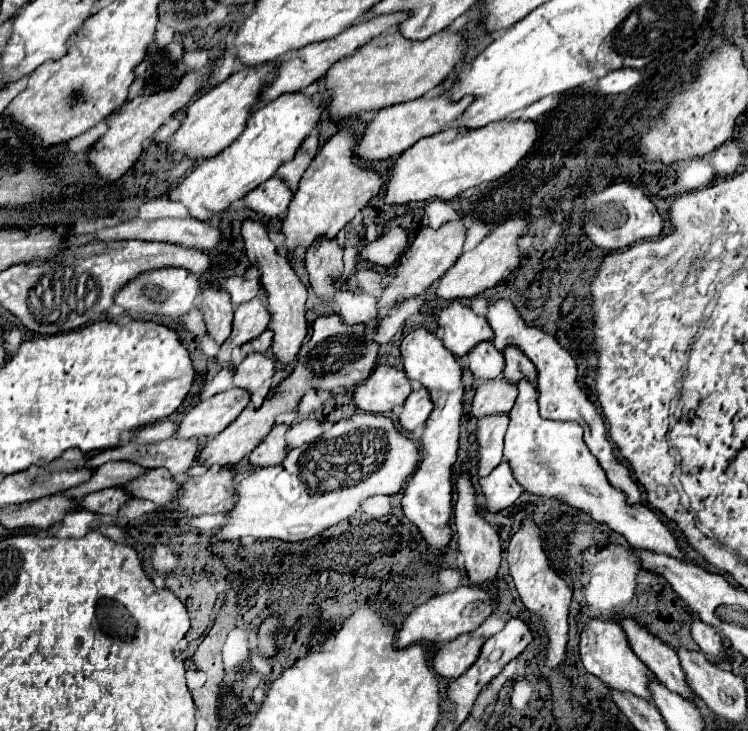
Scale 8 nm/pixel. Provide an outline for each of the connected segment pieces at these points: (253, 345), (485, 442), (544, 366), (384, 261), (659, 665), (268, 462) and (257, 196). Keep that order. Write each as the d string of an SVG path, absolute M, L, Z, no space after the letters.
M265 330L261 336L253 338L249 344L243 344L241 352L243 352L243 356L247 356L249 352L265 352L271 346L271 342L273 342L273 332Z
M509 414L485 416L479 420L477 428L479 476L487 476L495 466L503 462L503 438L507 426L509 426Z
M497 298L497 300L489 300L487 304L487 314L485 318L489 320L489 326L493 328L493 344L503 350L507 344L515 344L519 346L529 358L531 362L537 366L537 388L539 388L539 410L543 418L551 418L551 420L573 420L577 422L583 430L585 430L585 444L589 446L589 450L595 454L595 458L599 460L601 468L605 470L609 484L613 484L615 488L621 488L621 492L625 492L627 504L641 504L641 488L639 484L631 478L631 470L621 464L613 452L613 446L607 438L607 428L603 418L597 414L595 406L589 402L589 398L585 396L585 392L577 386L577 366L575 360L571 358L571 354L567 350L563 350L553 336L545 334L541 328L537 326L529 326L523 316L519 314L519 310L515 308L515 304L507 298Z
M387 226L375 240L361 240L359 256L377 266L393 268L399 264L401 254L409 242L409 230L401 226Z
M623 620L621 622L629 644L633 646L633 652L649 666L649 670L655 674L661 684L665 684L671 692L677 692L685 700L693 702L695 692L689 688L689 682L683 674L683 668L679 664L679 656L673 648L651 636L643 626L637 624L637 620Z
M277 424L271 434L249 454L249 462L255 466L277 466L285 460L287 456L287 442L285 434L291 426L289 424Z
M273 176L265 184L257 186L253 192L249 192L245 196L245 202L257 214L275 218L275 216L285 216L285 212L291 204L291 198L293 198L293 192L289 192L289 188L285 188L285 180L277 180L277 176Z

